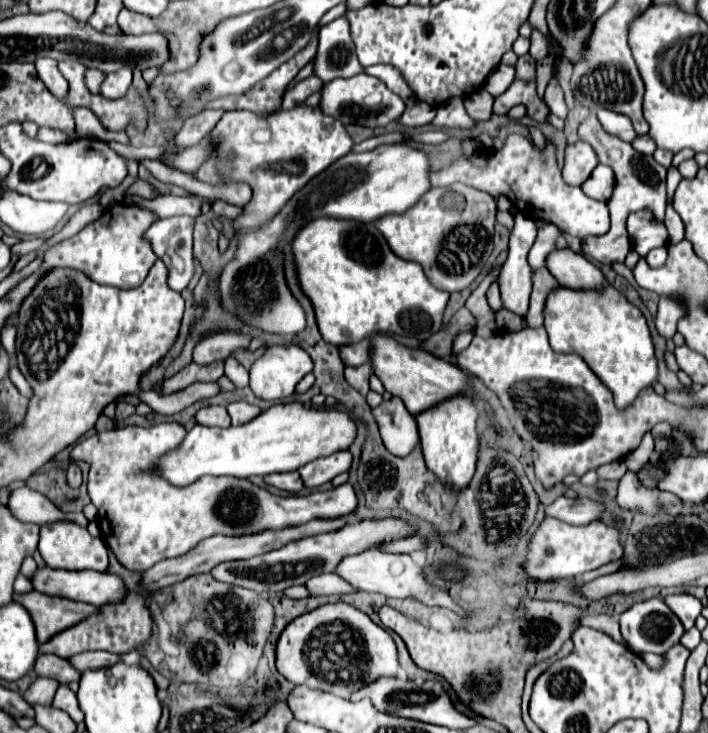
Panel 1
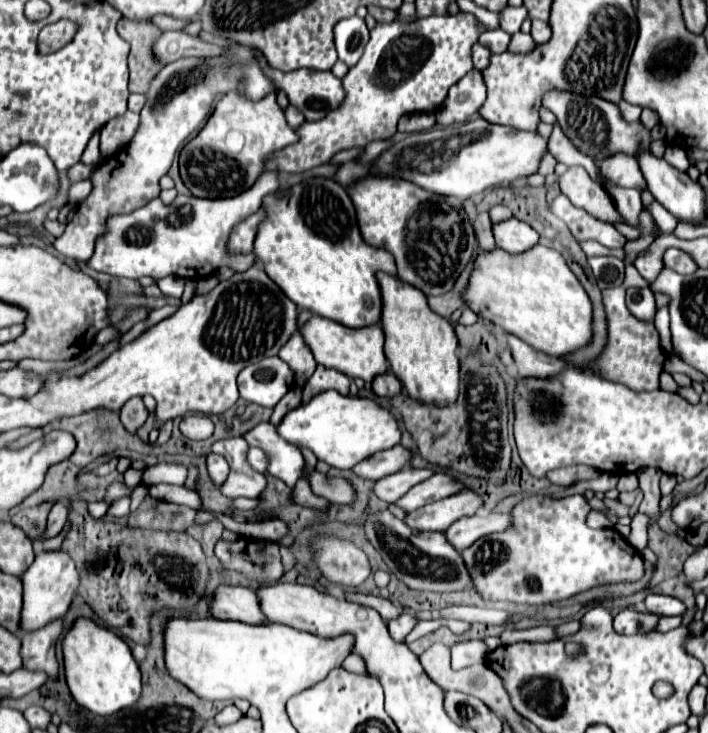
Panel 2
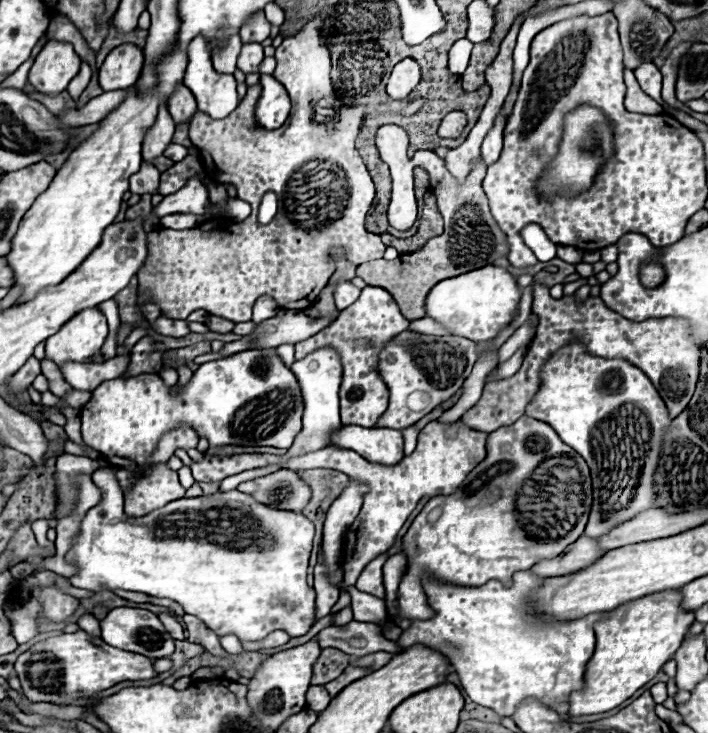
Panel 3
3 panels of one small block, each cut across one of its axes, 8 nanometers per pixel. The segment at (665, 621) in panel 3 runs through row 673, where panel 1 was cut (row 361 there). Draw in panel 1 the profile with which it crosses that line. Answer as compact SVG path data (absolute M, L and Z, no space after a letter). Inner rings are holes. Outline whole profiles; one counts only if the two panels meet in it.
M558 288L546 300L544 328L554 352L574 352L584 358L592 372L612 390L616 408L630 406L640 390L658 380L658 360L644 314L630 304L616 288L604 292Z

